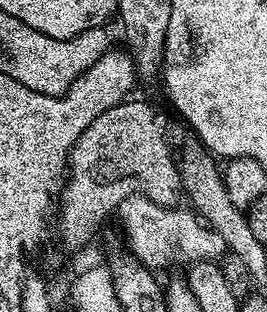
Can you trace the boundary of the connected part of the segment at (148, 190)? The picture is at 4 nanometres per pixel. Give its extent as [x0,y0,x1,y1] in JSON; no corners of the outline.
[63,101,183,239]

